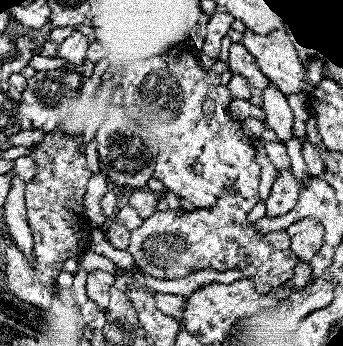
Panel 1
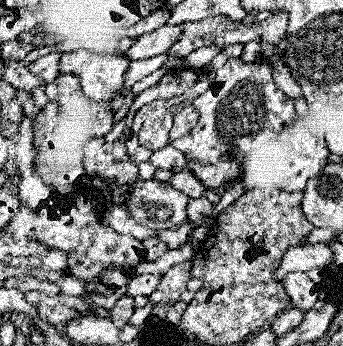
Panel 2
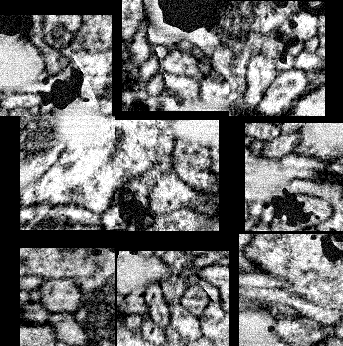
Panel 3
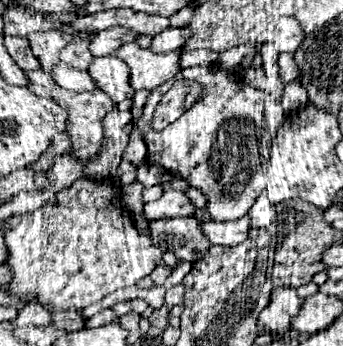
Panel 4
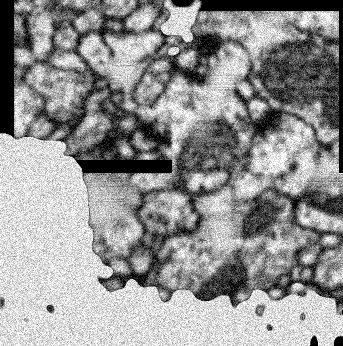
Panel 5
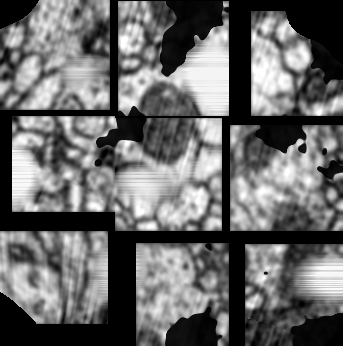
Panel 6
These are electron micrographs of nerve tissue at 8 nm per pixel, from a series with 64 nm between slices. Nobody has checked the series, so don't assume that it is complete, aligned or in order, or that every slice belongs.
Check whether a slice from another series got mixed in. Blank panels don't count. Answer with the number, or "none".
none

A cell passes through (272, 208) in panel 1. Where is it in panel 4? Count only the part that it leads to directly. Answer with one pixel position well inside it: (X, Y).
(115, 141)

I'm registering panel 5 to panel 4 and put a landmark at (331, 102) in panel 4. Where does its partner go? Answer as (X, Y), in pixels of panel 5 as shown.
(298, 112)

